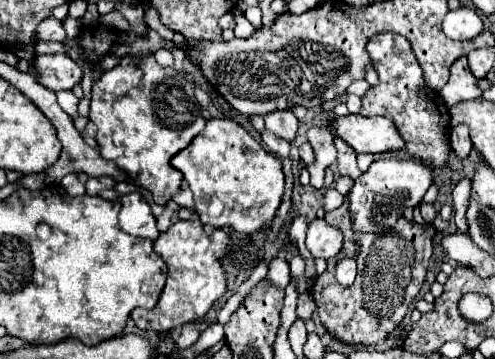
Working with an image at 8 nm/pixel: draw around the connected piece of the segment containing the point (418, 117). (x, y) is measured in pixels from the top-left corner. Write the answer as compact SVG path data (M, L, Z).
M379 32L367 42L367 52L371 58L371 66L379 74L379 84L371 86L367 94L361 98L361 116L385 116L389 118L397 130L401 132L407 152L419 160L425 162L427 166L441 168L445 166L451 146L447 140L447 128L449 126L449 116L447 116L447 106L441 100L437 92L433 92L425 80L421 66L411 50L411 44L407 38L395 32Z

